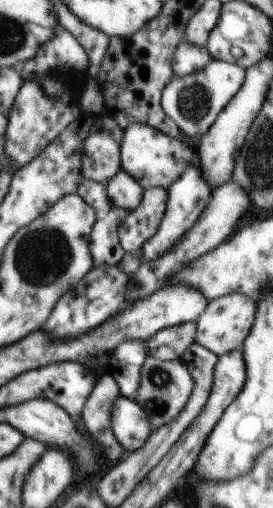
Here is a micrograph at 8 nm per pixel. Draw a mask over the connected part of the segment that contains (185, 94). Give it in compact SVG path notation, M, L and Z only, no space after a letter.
M212 59L205 68L189 76L174 76L162 92L161 107L165 115L177 124L180 132L186 137L202 137L215 123L221 110L229 100L239 92L245 80L245 69L237 64Z

